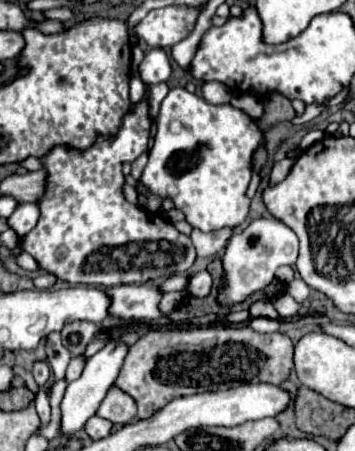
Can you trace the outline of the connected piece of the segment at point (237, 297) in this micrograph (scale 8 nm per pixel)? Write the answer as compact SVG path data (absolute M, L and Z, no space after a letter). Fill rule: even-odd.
M277 218L253 220L241 234L233 234L233 238L227 242L227 248L223 254L227 286L219 294L219 302L225 306L233 306L237 302L243 302L253 292L269 286L279 266L295 264L297 248L299 248L297 234L289 226L285 226L281 220Z

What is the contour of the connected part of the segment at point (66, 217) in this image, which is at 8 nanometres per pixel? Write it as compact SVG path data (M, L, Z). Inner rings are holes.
M143 100L135 106L135 112L125 114L117 134L99 138L85 152L55 146L43 158L49 170L47 194L39 202L41 218L37 226L21 238L21 248L57 280L109 288L185 274L193 266L195 248L191 238L189 244L183 244L183 236L171 222L129 204L121 192L121 164L133 162L147 150L149 126L149 106L147 100Z

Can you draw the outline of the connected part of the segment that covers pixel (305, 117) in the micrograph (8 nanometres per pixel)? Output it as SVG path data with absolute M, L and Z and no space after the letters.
M324 103L319 104L310 104L306 106L305 112L303 115L295 117L292 122L295 125L304 125L310 123L313 119L321 114L326 109Z

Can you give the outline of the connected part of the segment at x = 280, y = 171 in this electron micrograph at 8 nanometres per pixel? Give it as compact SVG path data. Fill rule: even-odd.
M293 156L293 158L283 158L283 160L279 160L279 162L273 166L273 170L271 170L269 184L277 184L277 182L285 180L285 178L287 178L287 174L291 172L291 168L293 168L293 164L295 164L295 160L297 160L297 158L299 158L299 156Z

